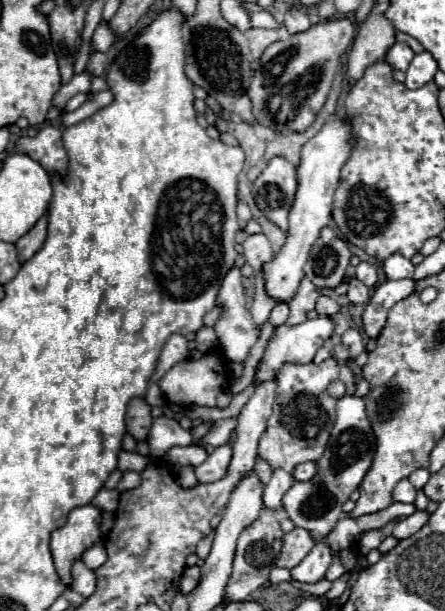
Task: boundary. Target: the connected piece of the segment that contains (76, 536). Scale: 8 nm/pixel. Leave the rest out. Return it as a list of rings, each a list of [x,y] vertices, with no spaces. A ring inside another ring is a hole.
[[[92,504],[74,508],[66,524],[52,532],[50,538],[50,550],[54,558],[54,566],[58,570],[58,576],[62,578],[64,586],[72,586],[72,564],[82,558],[84,550],[92,548],[94,544],[102,542],[100,534],[100,510]]]

